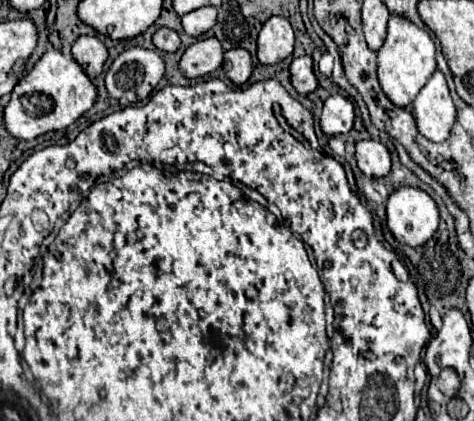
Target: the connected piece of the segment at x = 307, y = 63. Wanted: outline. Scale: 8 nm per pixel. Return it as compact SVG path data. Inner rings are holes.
M304 55L304 57L296 57L292 61L292 65L290 65L290 81L292 81L294 89L300 95L308 95L308 93L312 93L318 87L316 75L312 71L312 57Z

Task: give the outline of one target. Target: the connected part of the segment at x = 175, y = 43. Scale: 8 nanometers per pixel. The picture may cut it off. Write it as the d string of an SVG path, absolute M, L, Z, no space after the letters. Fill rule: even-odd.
M160 27L154 37L152 37L152 43L156 45L156 49L160 51L166 51L166 53L174 53L178 47L180 47L180 37L174 29L168 29L168 27Z

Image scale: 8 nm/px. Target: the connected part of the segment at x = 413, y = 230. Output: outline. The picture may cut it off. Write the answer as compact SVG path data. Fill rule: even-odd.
M400 187L386 203L388 229L402 245L424 245L438 229L438 207L434 199L418 187Z

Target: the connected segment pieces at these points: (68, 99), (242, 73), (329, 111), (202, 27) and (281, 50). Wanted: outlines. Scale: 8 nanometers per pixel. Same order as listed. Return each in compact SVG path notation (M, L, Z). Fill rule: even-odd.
M50 49L14 85L10 101L4 107L4 127L16 139L36 139L48 131L66 129L94 105L94 99L96 87L82 71L82 67L72 57L64 57L60 51Z
M230 49L224 53L224 63L222 69L226 73L226 77L234 83L234 85L242 85L248 81L250 73L252 73L252 59L250 53L246 49Z
M332 95L324 101L324 111L320 117L320 129L324 135L348 133L354 123L354 107L344 95Z
M200 7L182 17L182 27L190 37L200 37L216 23L216 7Z
M270 17L258 33L258 61L262 65L274 65L292 55L294 31L288 19Z

